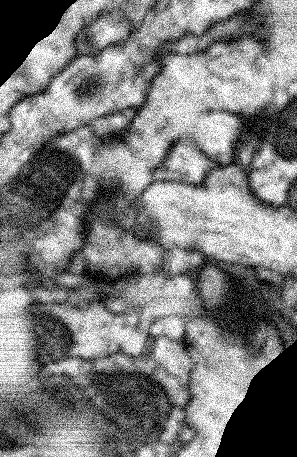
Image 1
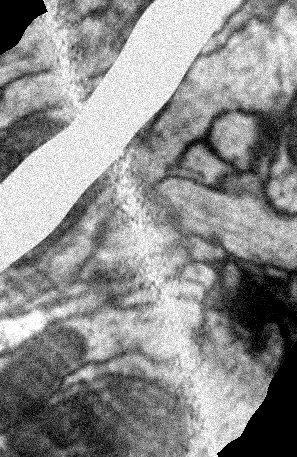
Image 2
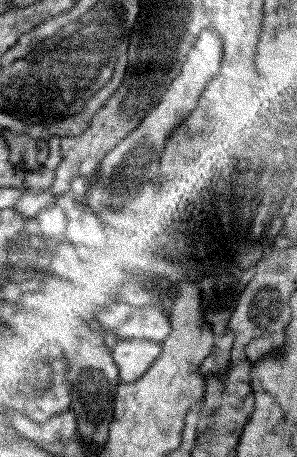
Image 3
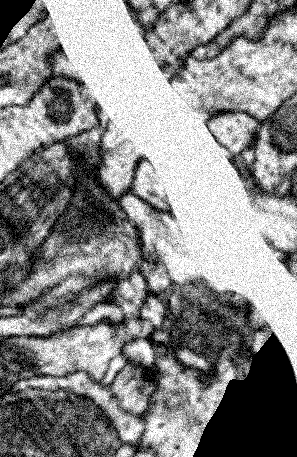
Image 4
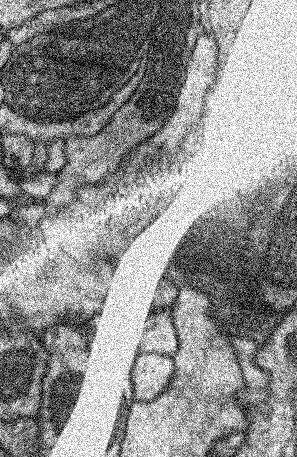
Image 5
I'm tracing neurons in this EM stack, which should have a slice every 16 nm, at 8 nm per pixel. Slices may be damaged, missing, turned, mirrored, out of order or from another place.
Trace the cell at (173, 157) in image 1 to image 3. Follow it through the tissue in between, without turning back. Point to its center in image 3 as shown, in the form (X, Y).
(147, 324)

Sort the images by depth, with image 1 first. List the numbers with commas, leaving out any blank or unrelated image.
1, 2, 4, 5, 3

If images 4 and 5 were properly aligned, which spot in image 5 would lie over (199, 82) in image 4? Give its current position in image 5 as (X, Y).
(213, 405)

